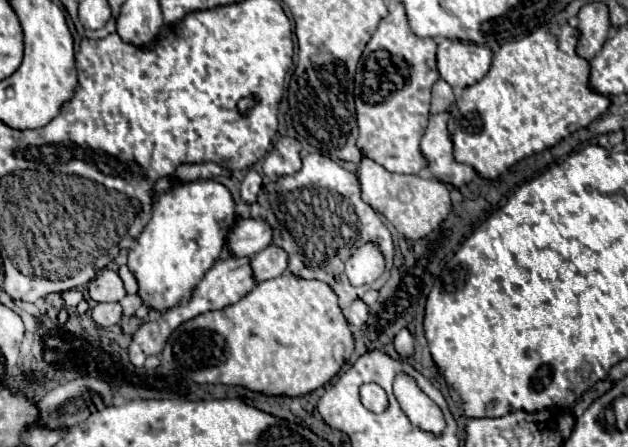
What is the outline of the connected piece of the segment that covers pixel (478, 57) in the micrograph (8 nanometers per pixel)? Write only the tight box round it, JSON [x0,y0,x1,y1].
[436,39,492,89]

